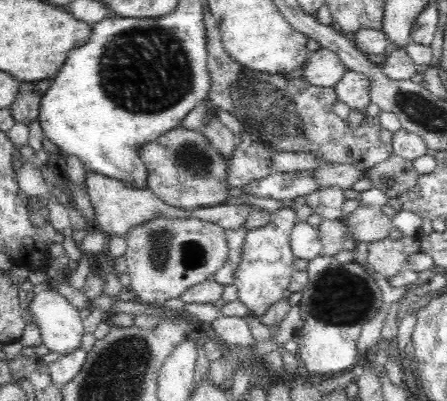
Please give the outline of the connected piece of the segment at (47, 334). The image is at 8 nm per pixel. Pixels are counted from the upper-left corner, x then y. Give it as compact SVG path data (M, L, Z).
M54 285L39 290L30 301L29 310L44 345L55 357L80 348L84 335L80 310L70 305Z

